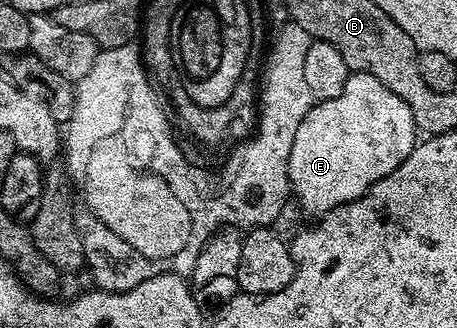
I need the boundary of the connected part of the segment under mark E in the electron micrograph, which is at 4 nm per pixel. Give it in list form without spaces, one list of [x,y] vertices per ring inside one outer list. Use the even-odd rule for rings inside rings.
[[[351,73],[348,83],[344,83],[344,91],[340,91],[340,95],[336,95],[336,99],[328,99],[327,101],[311,104],[308,115],[304,115],[304,123],[300,123],[300,127],[296,131],[296,139],[292,143],[292,155],[289,156],[288,161],[288,175],[290,176],[290,188],[293,196],[296,198],[296,201],[298,197],[299,207],[304,212],[311,213],[311,218],[323,217],[336,207],[347,205],[356,199],[365,197],[377,181],[392,175],[392,171],[396,171],[396,167],[400,167],[400,163],[404,163],[404,159],[408,159],[408,155],[413,151],[415,144],[416,126],[408,103],[404,103],[404,99],[400,99],[400,95],[388,91],[388,87],[384,87],[384,83],[380,83],[380,79],[376,79],[367,73]]]

